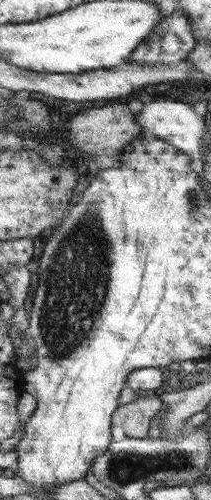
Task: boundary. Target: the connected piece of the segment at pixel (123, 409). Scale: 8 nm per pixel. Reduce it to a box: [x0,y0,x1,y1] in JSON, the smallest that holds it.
[113,394,163,438]

